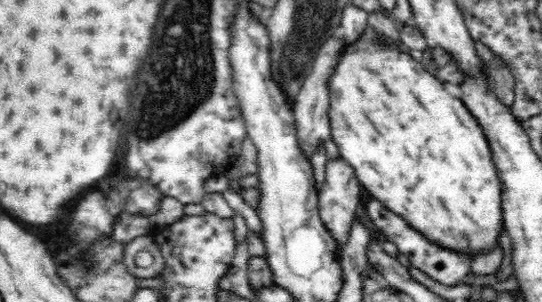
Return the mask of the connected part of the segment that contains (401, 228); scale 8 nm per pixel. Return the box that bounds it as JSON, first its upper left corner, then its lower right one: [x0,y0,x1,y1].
[366,199,471,286]

